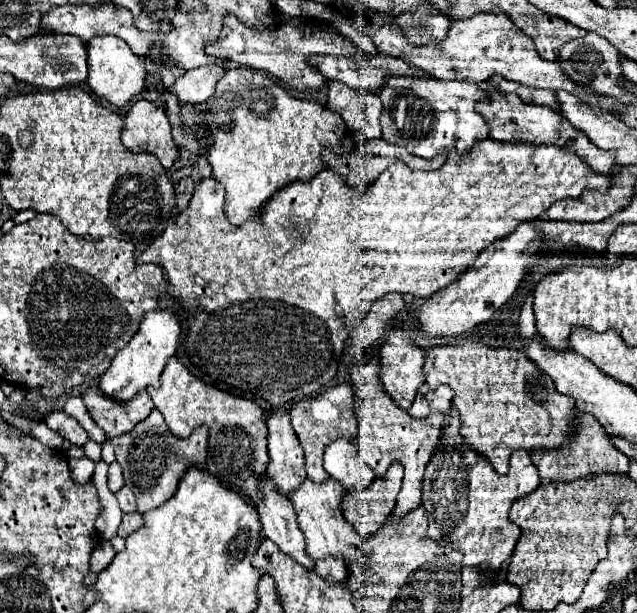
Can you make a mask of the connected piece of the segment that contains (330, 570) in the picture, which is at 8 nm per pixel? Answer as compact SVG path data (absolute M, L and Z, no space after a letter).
M329 557L329 559L323 559L323 561L317 561L315 563L315 571L319 577L323 577L329 585L337 585L337 583L343 583L347 577L347 567L335 559L335 557Z

